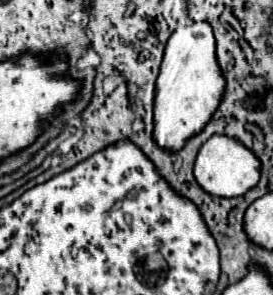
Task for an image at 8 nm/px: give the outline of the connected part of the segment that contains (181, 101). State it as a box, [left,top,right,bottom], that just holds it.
[153,23,225,151]

